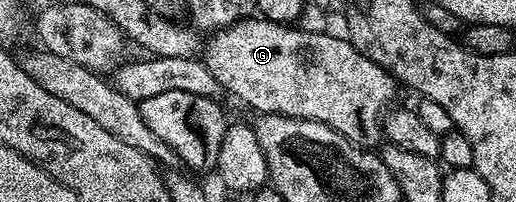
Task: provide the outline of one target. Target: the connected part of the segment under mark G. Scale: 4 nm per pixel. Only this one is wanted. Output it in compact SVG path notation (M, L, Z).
M251 16L243 18L241 22L233 22L233 24L227 26L226 29L219 30L209 35L208 41L204 47L204 61L208 71L216 78L221 89L225 91L226 94L228 92L232 97L239 98L244 105L251 106L254 112L258 114L279 114L280 116L299 118L300 120L316 120L317 122L322 122L328 128L340 132L340 136L344 136L349 142L354 143L356 146L363 148L377 147L384 138L382 130L384 111L393 103L390 101L394 98L394 86L396 87L396 80L394 77L384 68L380 68L380 64L368 60L368 56L361 54L345 37L337 38L334 34L313 34L310 30L294 29L298 28L290 24L271 22L270 19L265 16Z

